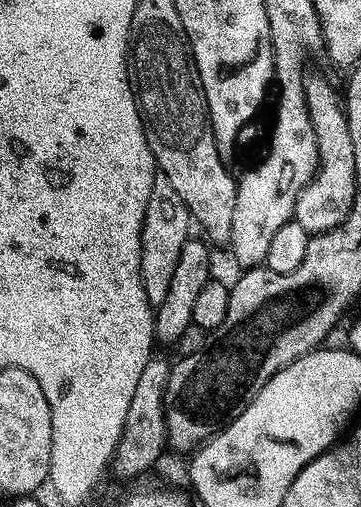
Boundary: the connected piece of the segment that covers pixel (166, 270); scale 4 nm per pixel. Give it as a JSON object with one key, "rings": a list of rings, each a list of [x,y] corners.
{"rings":[[[162,175],[156,176],[153,191],[149,195],[149,203],[145,207],[145,219],[141,231],[141,255],[139,256],[139,284],[145,287],[145,295],[152,307],[165,303],[165,295],[169,295],[169,283],[173,283],[173,271],[177,271],[177,263],[181,259],[181,247],[189,240],[187,233],[193,229],[191,212],[185,207],[181,195],[173,191],[173,183]]]}

